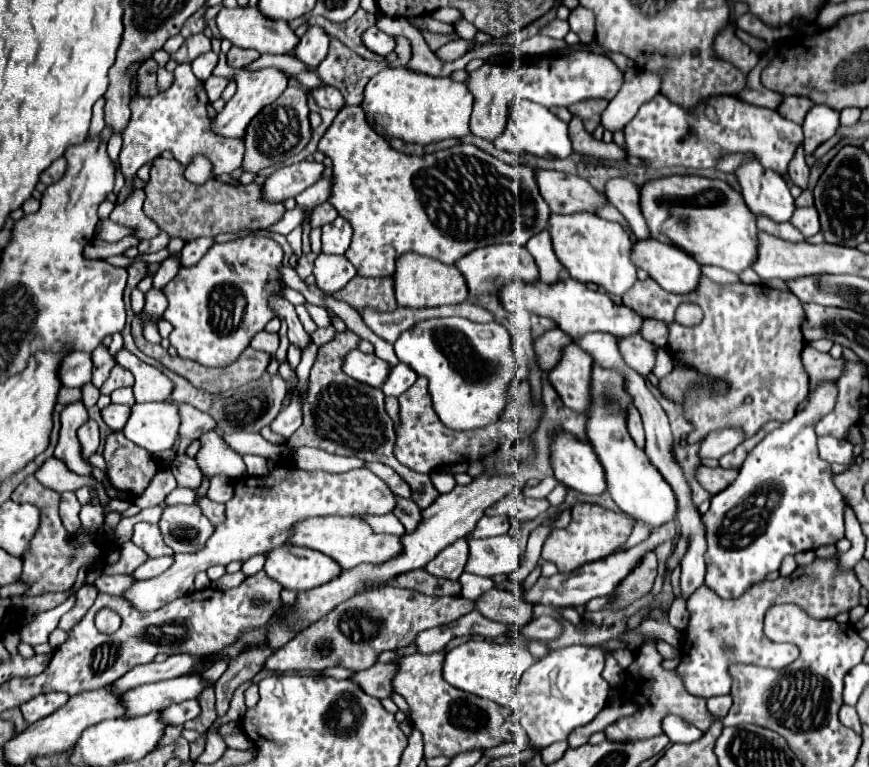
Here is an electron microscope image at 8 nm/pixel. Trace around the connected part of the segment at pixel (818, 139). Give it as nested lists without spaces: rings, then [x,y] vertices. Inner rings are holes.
[[[814,104],[802,124],[806,154],[812,154],[818,148],[818,144],[830,140],[836,134],[838,124],[840,122],[836,110],[832,110],[826,104]]]

